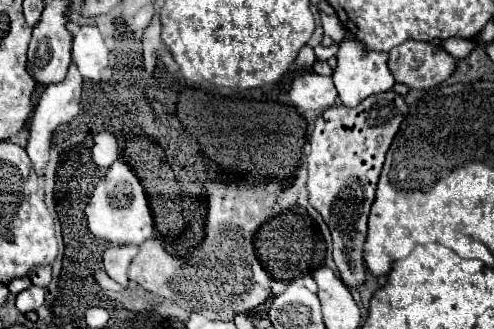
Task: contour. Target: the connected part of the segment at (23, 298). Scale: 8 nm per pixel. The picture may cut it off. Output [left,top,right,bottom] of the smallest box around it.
[16,285,46,313]

